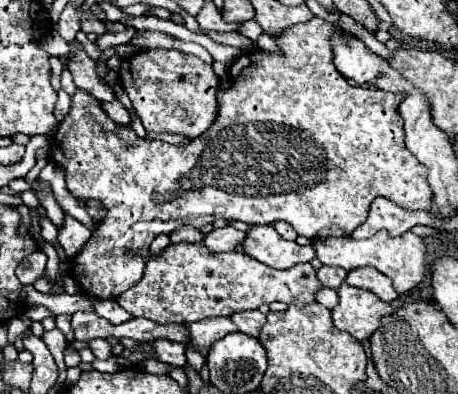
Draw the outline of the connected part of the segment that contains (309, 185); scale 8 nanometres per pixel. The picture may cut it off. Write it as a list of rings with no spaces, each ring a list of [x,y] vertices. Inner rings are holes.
[[[312,18],[304,24],[294,24],[290,28],[284,28],[278,36],[274,36],[274,42],[280,48],[280,52],[260,50],[260,62],[250,62],[248,66],[242,66],[240,72],[236,76],[232,76],[230,88],[218,90],[218,94],[216,94],[216,98],[218,98],[218,118],[212,122],[210,130],[206,130],[198,138],[188,140],[188,142],[178,144],[178,146],[162,142],[162,140],[148,140],[148,138],[136,136],[136,132],[132,128],[116,124],[104,112],[100,100],[96,100],[92,94],[84,92],[82,88],[76,88],[76,92],[72,96],[72,108],[70,108],[68,116],[58,126],[56,146],[52,148],[50,156],[52,156],[52,160],[56,160],[56,164],[62,166],[64,176],[66,176],[68,192],[80,202],[98,200],[98,204],[106,212],[106,216],[102,220],[94,222],[94,230],[92,230],[90,240],[72,258],[72,276],[74,276],[78,286],[84,286],[82,288],[84,294],[94,296],[98,300],[112,300],[112,298],[120,296],[130,286],[138,284],[140,278],[142,278],[142,272],[144,272],[144,258],[142,256],[138,256],[138,258],[124,256],[124,250],[146,252],[146,248],[150,246],[150,242],[158,234],[170,234],[172,230],[176,230],[184,224],[200,228],[202,224],[214,222],[216,214],[218,214],[218,218],[242,220],[246,224],[272,224],[274,220],[284,220],[284,222],[292,224],[292,228],[298,232],[298,236],[326,238],[326,236],[350,236],[366,220],[368,208],[370,208],[370,204],[376,196],[386,196],[386,198],[394,200],[398,206],[408,208],[408,210],[430,210],[432,208],[432,190],[426,182],[426,168],[410,154],[410,150],[406,150],[406,144],[404,144],[404,140],[406,140],[406,134],[402,130],[404,122],[402,122],[402,118],[398,118],[398,102],[402,102],[402,94],[390,94],[390,92],[382,92],[382,90],[368,90],[364,86],[350,86],[348,80],[334,66],[334,56],[332,56],[332,46],[330,46],[330,36],[334,36],[334,34],[346,36],[346,32],[342,32],[334,24],[322,22],[322,18]]]

